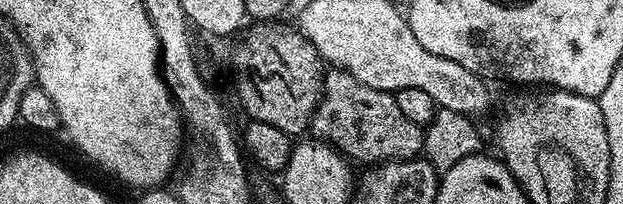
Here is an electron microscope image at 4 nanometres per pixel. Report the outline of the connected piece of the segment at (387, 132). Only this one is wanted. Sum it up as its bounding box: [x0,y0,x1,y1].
[311,70,426,166]

